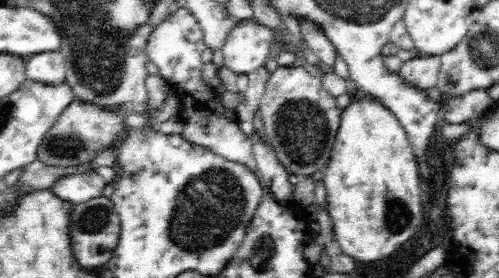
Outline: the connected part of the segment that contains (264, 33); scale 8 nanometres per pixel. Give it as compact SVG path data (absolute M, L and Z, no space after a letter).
M238 20L221 46L223 66L237 74L255 72L269 60L273 30L253 20Z

